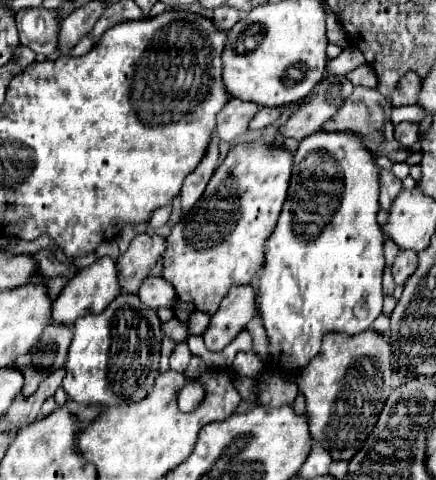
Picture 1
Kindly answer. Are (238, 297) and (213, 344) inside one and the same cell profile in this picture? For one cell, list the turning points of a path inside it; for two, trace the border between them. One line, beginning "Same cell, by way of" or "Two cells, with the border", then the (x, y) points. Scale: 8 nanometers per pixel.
Same cell, by way of (228, 336)

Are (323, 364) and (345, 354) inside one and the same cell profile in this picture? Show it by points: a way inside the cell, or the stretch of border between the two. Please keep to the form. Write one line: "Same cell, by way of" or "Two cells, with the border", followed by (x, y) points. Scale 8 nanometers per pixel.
Same cell, by way of (334, 360)

